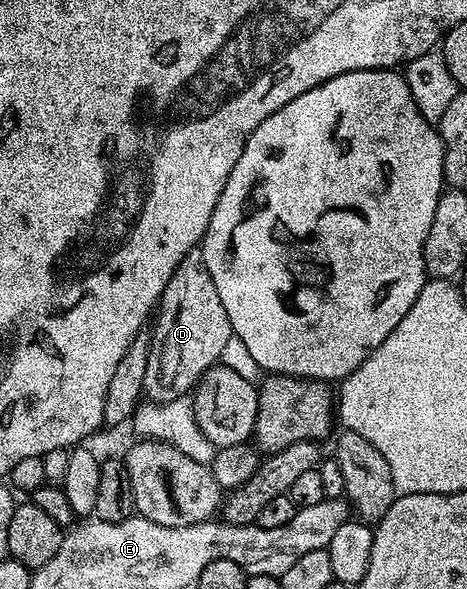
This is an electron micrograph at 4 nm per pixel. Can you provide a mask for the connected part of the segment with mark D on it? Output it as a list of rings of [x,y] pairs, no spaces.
[[[197,249],[182,257],[162,293],[155,319],[156,328],[150,331],[152,344],[146,361],[144,394],[151,402],[169,403],[185,398],[201,377],[220,363],[226,341],[234,338],[230,317],[226,317],[226,309],[218,298],[210,269],[206,269],[203,250]]]

